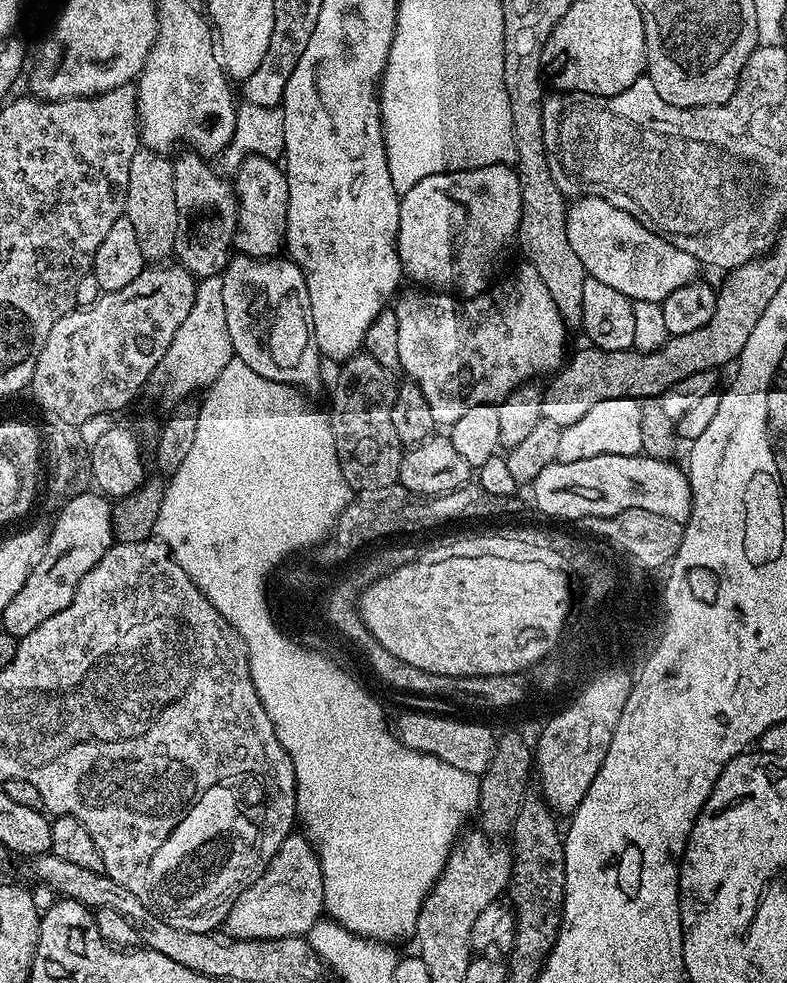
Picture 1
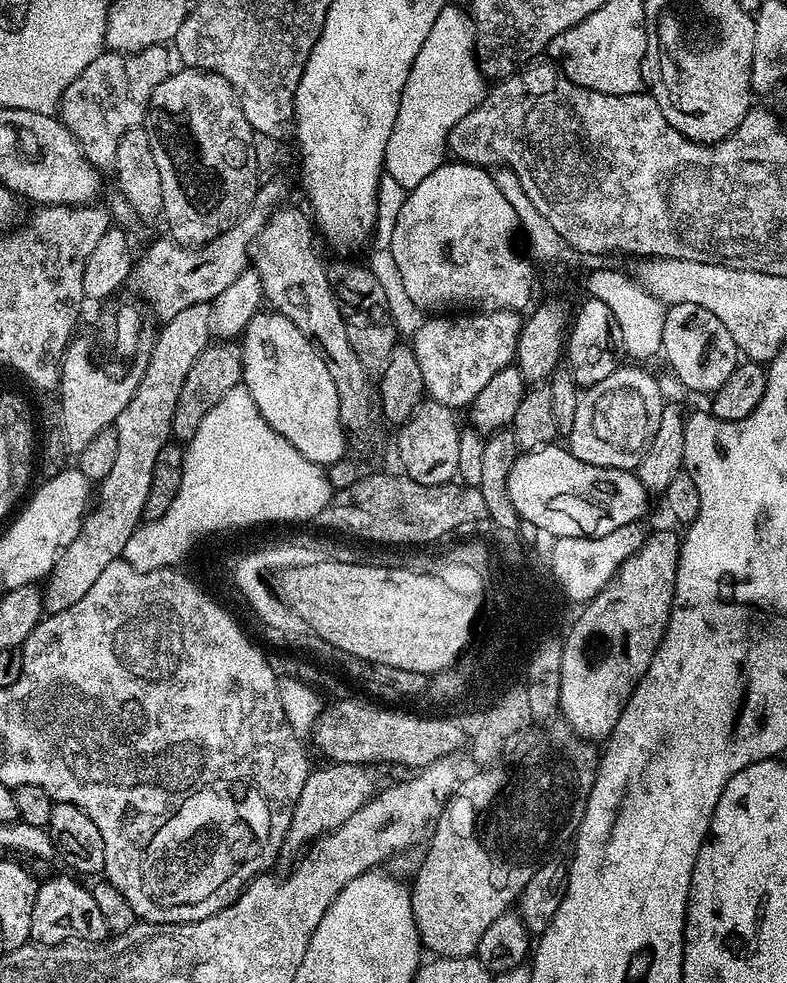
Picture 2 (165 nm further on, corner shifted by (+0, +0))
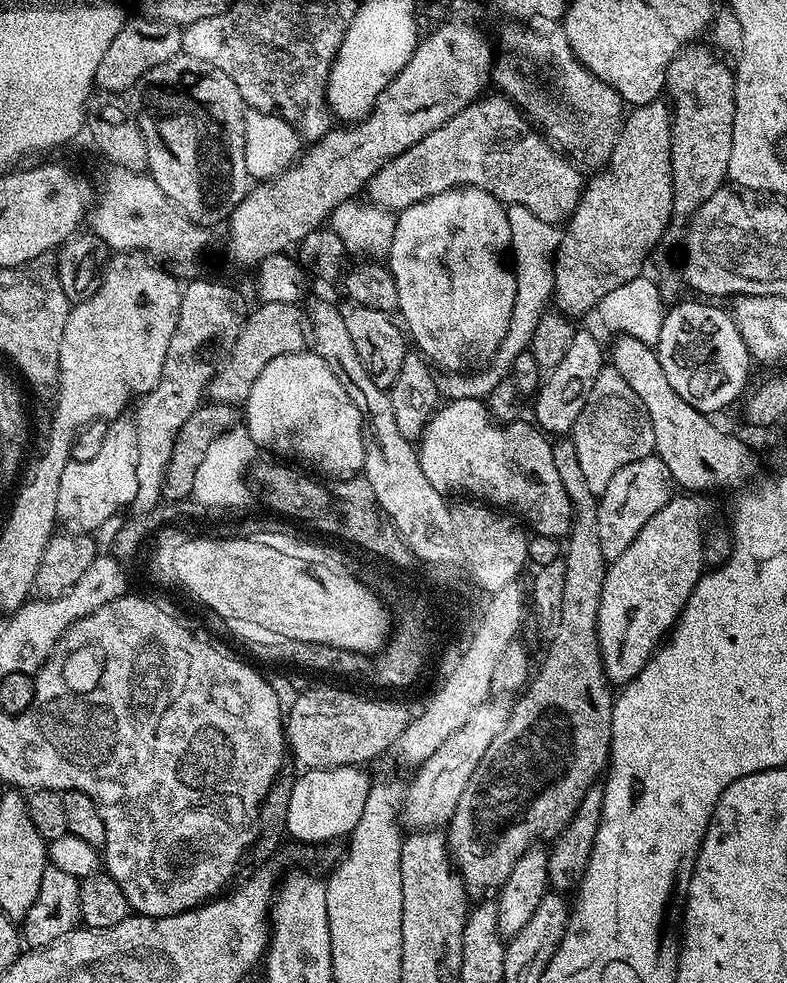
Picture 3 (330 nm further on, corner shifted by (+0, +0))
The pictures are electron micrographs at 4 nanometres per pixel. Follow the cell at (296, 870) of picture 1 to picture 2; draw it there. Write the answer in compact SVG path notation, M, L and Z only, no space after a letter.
M328 762L323 765L325 768L313 767L306 778L306 786L302 786L302 794L298 798L298 806L294 806L294 814L290 818L290 826L284 835L283 851L292 855L292 858L299 857L311 845L312 841L320 839L325 832L333 832L346 822L353 814L358 814L362 806L368 803L377 795L376 776L371 767L367 764L337 764Z

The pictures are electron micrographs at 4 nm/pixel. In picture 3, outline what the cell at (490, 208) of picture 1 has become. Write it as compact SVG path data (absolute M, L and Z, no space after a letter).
M451 188L442 194L434 194L414 206L404 209L395 217L395 228L393 230L392 244L386 257L386 267L392 272L394 282L398 286L398 316L410 337L411 343L416 344L421 353L437 369L445 373L471 373L473 370L480 370L492 360L499 343L506 335L507 327L510 326L510 314L513 313L515 296L515 278L513 269L500 261L500 251L509 247L510 225L507 222L507 207L500 203L494 194L490 194L481 188Z

